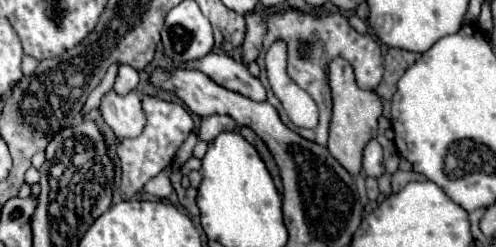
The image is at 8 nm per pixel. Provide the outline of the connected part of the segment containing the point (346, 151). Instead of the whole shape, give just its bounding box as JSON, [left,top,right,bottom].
[328,57,382,175]

